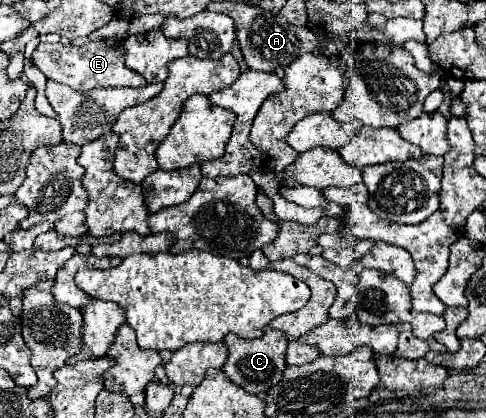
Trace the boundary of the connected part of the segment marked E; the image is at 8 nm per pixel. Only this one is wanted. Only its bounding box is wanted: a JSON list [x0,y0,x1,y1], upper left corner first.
[31,40,145,90]

